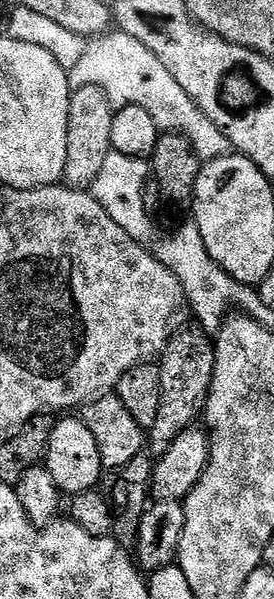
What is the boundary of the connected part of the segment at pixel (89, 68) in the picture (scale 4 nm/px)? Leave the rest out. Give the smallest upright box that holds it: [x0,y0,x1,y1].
[79,30,233,161]

